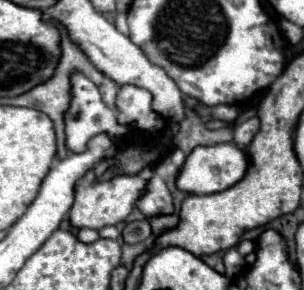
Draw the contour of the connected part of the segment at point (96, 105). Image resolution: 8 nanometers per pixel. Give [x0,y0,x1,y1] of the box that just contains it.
[64,73,128,153]

